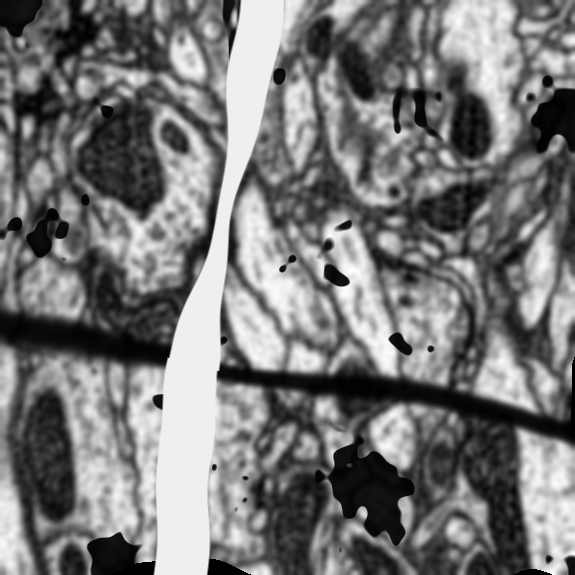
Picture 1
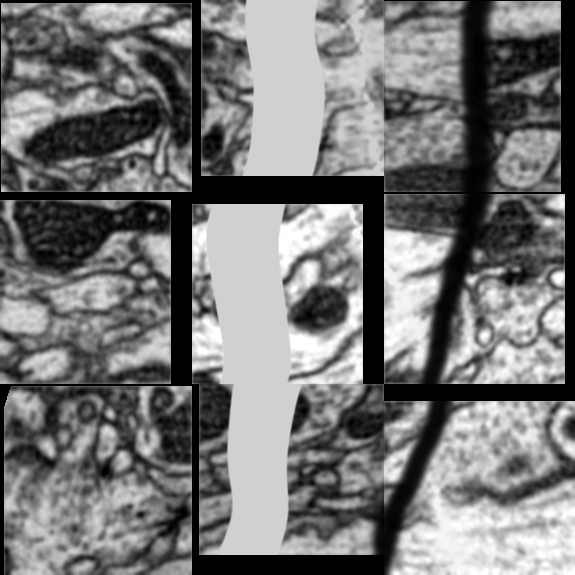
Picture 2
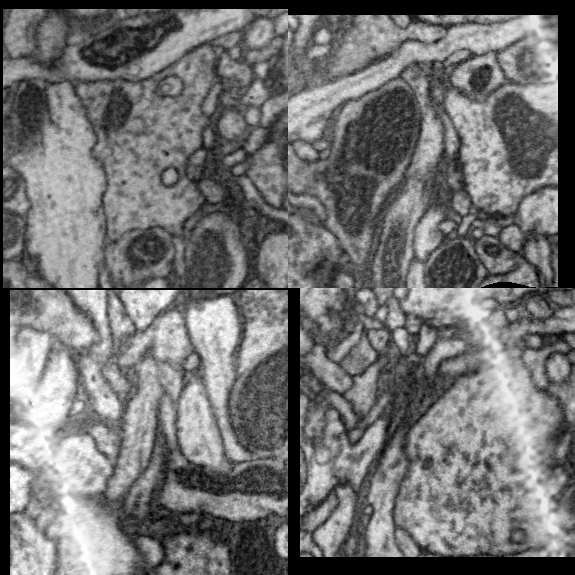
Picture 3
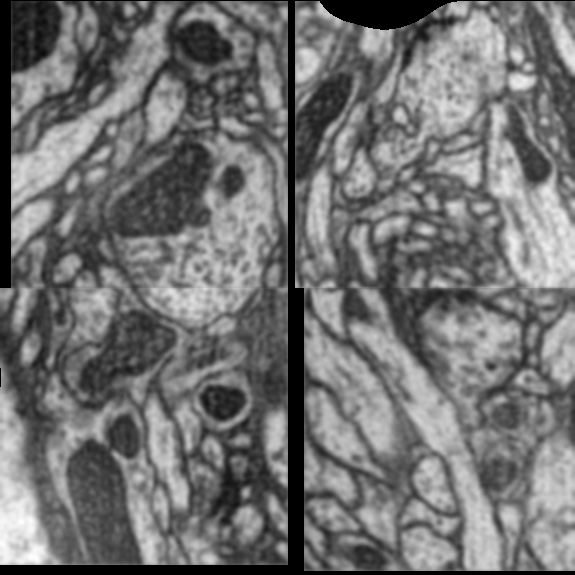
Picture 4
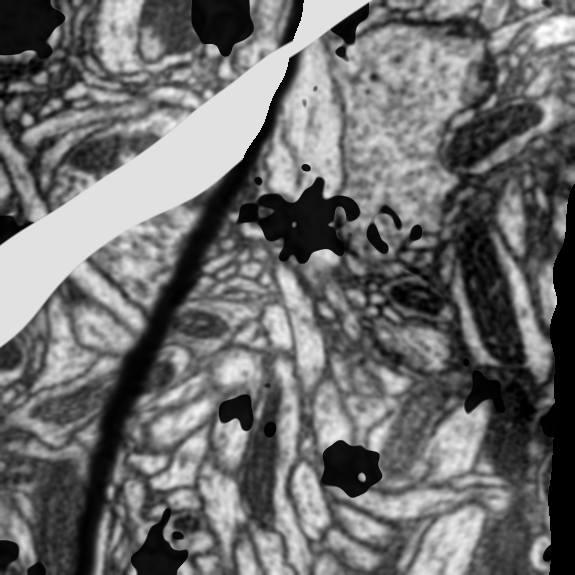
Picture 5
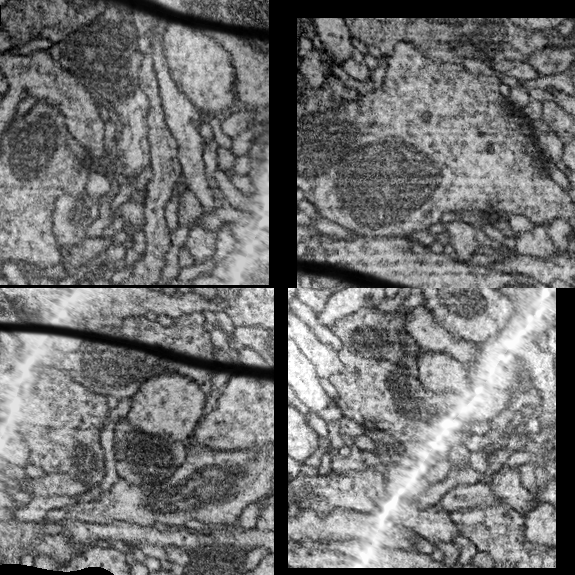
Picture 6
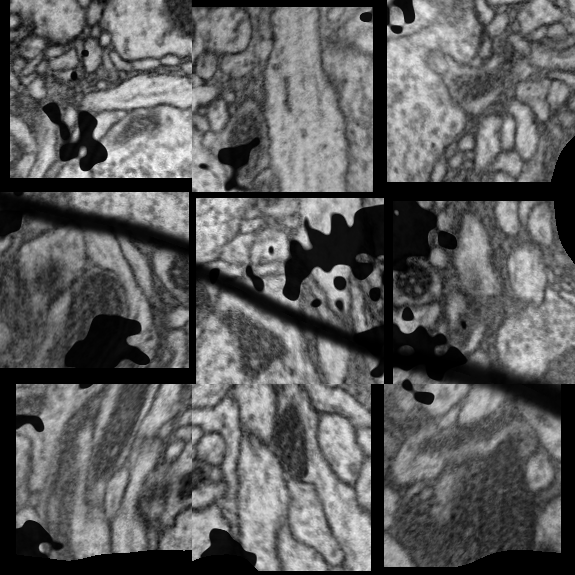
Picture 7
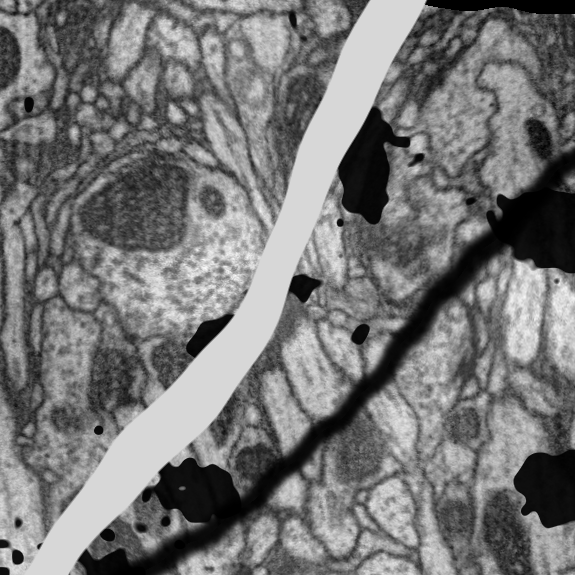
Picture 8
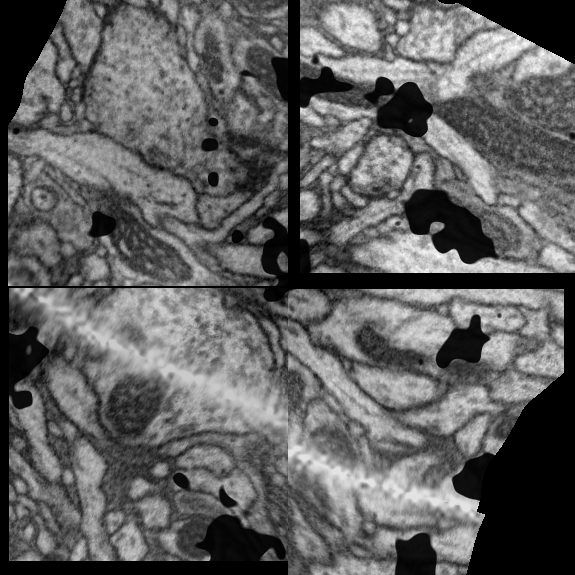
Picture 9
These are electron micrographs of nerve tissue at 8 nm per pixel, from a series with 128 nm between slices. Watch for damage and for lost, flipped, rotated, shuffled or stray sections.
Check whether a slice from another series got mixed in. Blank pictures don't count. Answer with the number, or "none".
6

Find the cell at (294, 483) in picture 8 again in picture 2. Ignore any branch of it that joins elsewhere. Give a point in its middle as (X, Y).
(400, 324)

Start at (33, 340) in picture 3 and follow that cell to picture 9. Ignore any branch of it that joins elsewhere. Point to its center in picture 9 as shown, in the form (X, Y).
(304, 303)

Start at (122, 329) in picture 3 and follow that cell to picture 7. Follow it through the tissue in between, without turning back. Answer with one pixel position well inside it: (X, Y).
(362, 319)

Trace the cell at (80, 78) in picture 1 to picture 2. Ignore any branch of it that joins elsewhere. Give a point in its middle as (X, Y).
(123, 459)

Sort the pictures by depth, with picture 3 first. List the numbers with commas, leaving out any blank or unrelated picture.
3, 7, 5, 9, 4, 8, 1, 2

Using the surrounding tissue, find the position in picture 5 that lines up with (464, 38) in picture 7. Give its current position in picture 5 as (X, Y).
(469, 97)

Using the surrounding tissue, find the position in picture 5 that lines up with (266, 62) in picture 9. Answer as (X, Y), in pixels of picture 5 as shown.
(489, 193)

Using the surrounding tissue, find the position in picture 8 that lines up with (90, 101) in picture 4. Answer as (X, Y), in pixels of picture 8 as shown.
(54, 126)

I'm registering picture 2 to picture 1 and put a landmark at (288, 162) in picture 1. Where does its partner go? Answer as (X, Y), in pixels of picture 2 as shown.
(158, 299)

